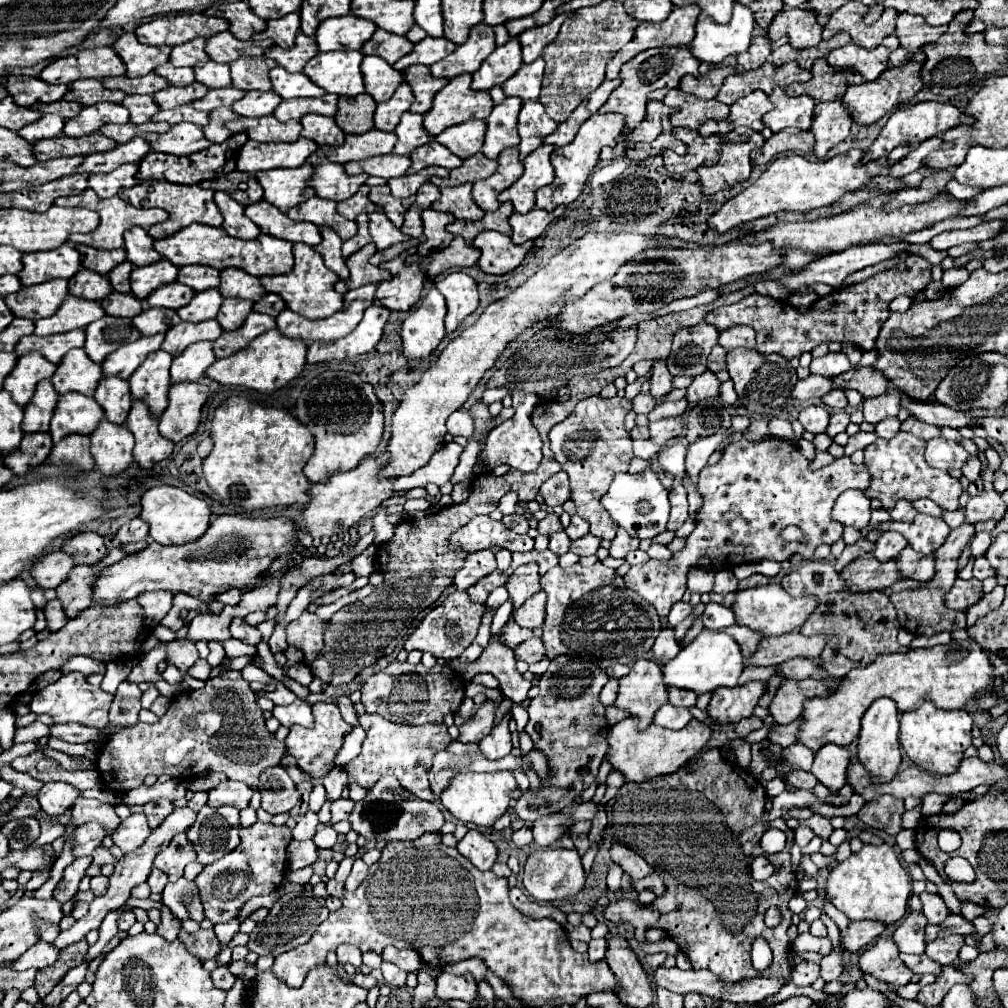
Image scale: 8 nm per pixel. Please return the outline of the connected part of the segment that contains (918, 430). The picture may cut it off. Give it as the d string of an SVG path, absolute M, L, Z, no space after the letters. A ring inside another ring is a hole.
M908 417L906 421L902 421L902 427L900 429L906 431L906 433L916 435L920 439L926 439L926 441L940 435L940 429L936 425L928 425L928 423L924 423L920 419L914 419L914 417Z

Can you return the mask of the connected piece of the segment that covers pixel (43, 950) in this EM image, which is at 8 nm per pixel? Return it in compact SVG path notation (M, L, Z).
M40 941L40 943L36 943L34 947L30 947L24 955L20 955L20 959L14 961L12 969L24 971L24 969L30 969L30 967L36 967L36 969L50 967L50 965L56 963L58 953L60 953L60 951L58 951L52 943Z

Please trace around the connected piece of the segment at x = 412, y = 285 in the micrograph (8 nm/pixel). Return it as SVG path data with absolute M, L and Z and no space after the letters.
M402 253L386 263L380 263L380 267L388 269L392 273L392 279L378 283L376 299L392 311L412 309L420 301L426 281L426 275L420 269L420 265L404 263L404 253Z

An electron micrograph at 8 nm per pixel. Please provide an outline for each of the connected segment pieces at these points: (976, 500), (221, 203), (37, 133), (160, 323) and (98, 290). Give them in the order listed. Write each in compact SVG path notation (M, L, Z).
M990 483L984 487L984 493L970 497L968 505L964 507L964 513L966 513L966 521L970 521L970 523L978 523L978 521L986 521L986 519L1000 521L1006 513L1006 505Z
M216 191L214 193L214 201L216 201L218 209L224 215L222 229L228 235L238 237L238 239L256 239L260 235L260 227L246 217L244 207L240 203L236 203L228 193Z
M46 113L36 123L30 123L28 127L22 127L18 133L24 139L28 139L30 143L34 143L38 139L58 137L58 135L62 135L62 129L64 129L64 119L56 113Z
M146 307L140 315L134 319L134 327L142 331L142 335L156 335L166 333L170 327L178 325L182 319L174 309L158 309L158 307Z
M82 267L72 279L70 279L70 293L82 299L90 301L102 301L112 291L112 285L108 283L106 275L100 275L96 271L88 271Z

